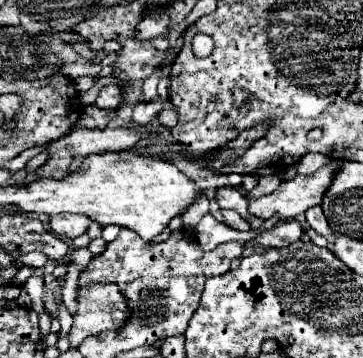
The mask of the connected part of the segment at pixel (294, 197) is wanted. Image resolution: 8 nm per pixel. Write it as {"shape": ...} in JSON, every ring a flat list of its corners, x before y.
{"shape":[[332,160,330,166,310,176,296,174,292,180,284,180,278,186,278,190,274,190,272,194,262,198,250,198,248,212,262,220,268,220,276,214,280,222,292,220,294,216,320,204,324,196,324,188,328,188,332,180,332,172,336,172,336,166,340,166,340,160]]}

